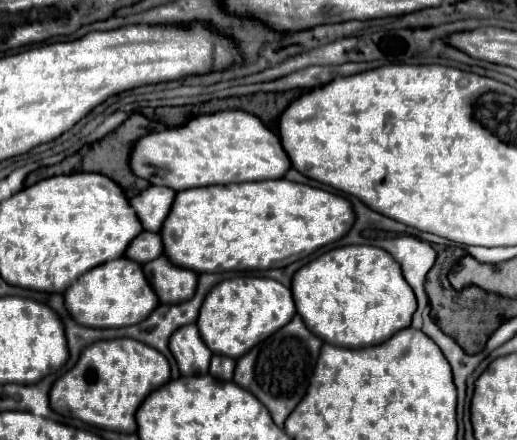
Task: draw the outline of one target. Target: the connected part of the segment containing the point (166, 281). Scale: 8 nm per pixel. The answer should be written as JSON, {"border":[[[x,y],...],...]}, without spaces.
{"border":[[[159,256],[143,266],[149,282],[153,284],[161,304],[173,304],[173,302],[185,302],[193,296],[193,290],[197,288],[199,274],[173,266],[167,256]]]}

